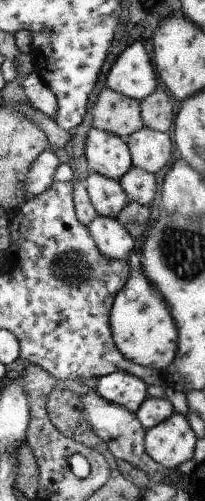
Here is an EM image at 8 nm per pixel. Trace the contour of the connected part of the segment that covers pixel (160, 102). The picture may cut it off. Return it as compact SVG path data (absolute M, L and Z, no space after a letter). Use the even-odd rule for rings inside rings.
M161 87L158 91L153 91L142 101L142 119L145 126L154 128L156 131L170 131L174 123L174 105L168 97L168 93Z

